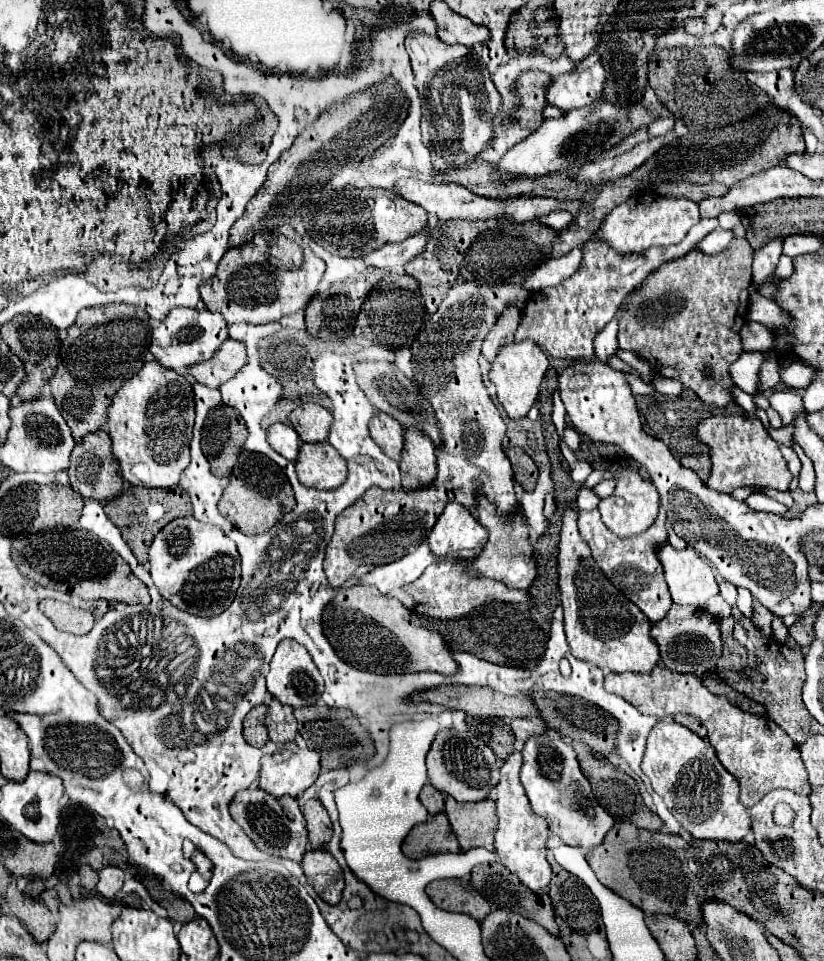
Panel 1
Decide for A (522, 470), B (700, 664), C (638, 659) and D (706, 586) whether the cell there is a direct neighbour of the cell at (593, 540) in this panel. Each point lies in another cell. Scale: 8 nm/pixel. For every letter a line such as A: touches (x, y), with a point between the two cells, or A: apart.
A: apart
B: touches (665, 615)
C: touches (607, 574)
D: touches (662, 571)

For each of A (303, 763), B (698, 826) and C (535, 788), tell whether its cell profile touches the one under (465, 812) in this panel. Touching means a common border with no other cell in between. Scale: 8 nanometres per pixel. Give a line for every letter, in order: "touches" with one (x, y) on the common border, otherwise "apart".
A: apart
B: apart
C: apart

